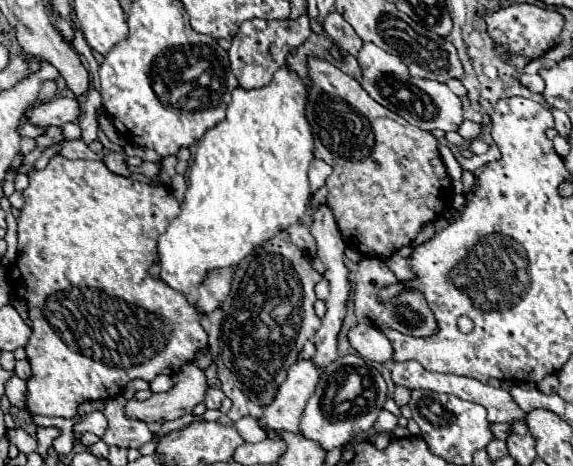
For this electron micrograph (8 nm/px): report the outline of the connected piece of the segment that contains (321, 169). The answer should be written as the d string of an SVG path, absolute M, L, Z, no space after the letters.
M318 158L312 160L310 170L308 170L308 178L310 178L310 190L312 190L312 194L314 194L320 186L324 186L324 180L326 180L330 174L332 174L332 168L330 168L326 162L322 162L322 160L318 160Z

